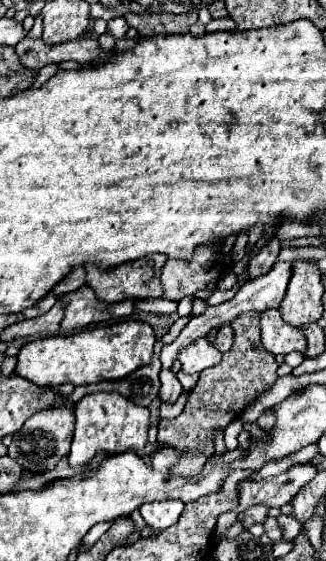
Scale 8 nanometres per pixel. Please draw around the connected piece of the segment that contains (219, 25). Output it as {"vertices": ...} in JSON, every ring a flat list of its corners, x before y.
{"vertices":[[213,19,209,25,207,25,207,31,209,33,215,33,215,31,235,31,237,27,235,27,235,23,233,23,233,19]]}

